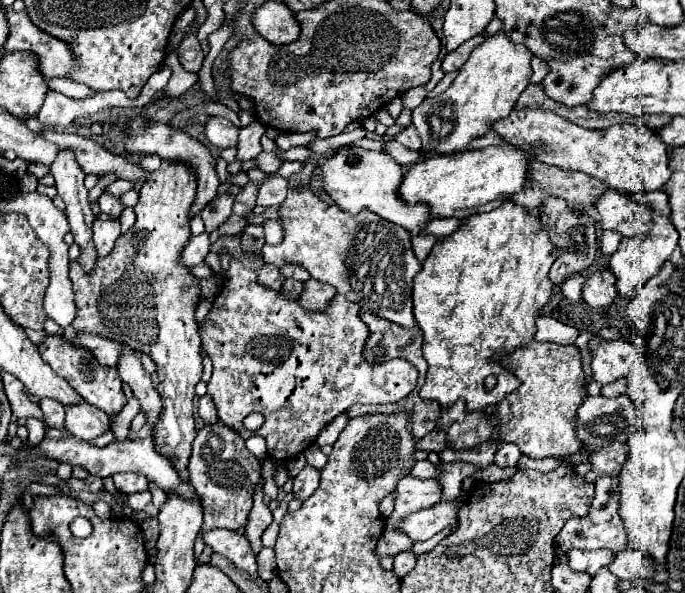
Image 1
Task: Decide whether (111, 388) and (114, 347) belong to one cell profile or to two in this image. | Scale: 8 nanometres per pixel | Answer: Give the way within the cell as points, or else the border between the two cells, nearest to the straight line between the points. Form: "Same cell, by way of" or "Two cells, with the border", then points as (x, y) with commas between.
Two cells, with the border (70, 336), (71, 343), (74, 346), (77, 346), (78, 348), (88, 349), (93, 354), (93, 359), (95, 359), (95, 361), (99, 365), (116, 367)

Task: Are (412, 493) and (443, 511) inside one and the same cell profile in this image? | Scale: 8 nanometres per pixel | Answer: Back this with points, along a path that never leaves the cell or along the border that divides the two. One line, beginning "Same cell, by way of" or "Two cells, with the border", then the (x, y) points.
Two cells, with the border (395, 529), (400, 520), (409, 516), (412, 512), (431, 508), (434, 504), (441, 501)

